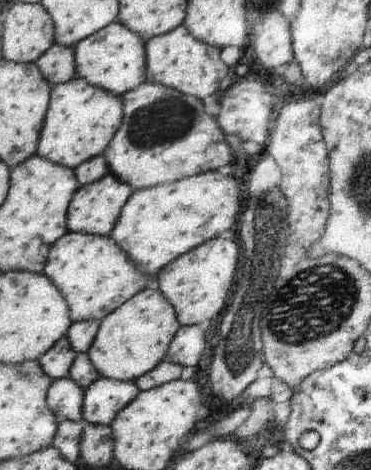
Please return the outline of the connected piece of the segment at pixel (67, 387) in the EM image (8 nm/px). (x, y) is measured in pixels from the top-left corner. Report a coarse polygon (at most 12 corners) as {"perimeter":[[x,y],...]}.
{"perimeter":[[54,379],[48,405],[60,420],[82,422],[85,389]]}

